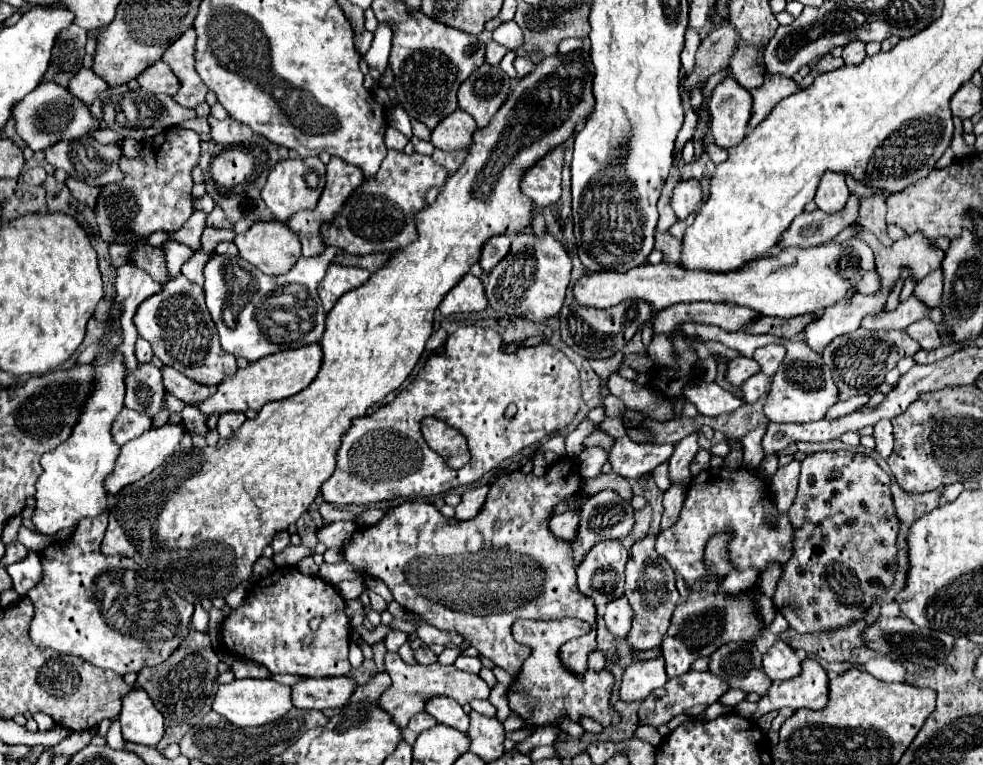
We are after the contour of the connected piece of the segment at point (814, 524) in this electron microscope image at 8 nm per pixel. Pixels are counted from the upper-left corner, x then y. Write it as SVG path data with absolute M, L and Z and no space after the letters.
M834 451L834 453L810 453L800 463L800 483L796 491L796 499L792 507L788 509L788 519L794 529L792 539L792 559L784 565L782 575L776 583L776 593L772 597L776 609L788 619L790 627L796 627L796 631L826 631L828 627L840 627L850 621L858 621L864 611L874 603L882 601L884 591L894 581L894 561L896 561L896 533L898 533L898 517L894 513L894 503L890 497L890 477L876 465L876 461L864 453L852 453L852 451Z

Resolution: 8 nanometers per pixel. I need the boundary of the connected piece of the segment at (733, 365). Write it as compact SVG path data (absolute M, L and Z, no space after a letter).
M738 357L738 359L732 359L724 371L724 381L734 385L734 387L740 387L740 383L744 383L744 379L748 379L750 375L758 373L758 367L756 367L756 361L754 359L748 359L748 357Z

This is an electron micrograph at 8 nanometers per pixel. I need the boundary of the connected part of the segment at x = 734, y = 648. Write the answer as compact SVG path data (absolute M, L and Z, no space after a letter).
M726 643L712 653L708 671L716 677L722 677L722 681L732 689L740 689L744 693L754 691L758 695L764 695L772 685L772 681L764 675L764 671L760 671L760 659L762 659L762 653L758 653L758 649L752 643Z

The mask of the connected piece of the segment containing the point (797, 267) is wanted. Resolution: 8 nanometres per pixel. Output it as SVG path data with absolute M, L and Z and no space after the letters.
M850 239L842 245L836 243L826 243L820 247L788 247L778 251L776 255L770 255L768 259L756 259L756 263L748 263L748 267L740 271L730 271L730 273L708 273L708 271L680 271L680 265L672 263L644 263L632 271L626 273L616 273L616 271L600 271L600 273L588 273L582 279L576 281L574 285L574 299L576 303L584 307L612 307L624 299L644 299L656 307L670 307L674 303L688 303L688 301L730 301L736 305L744 305L754 309L756 313L762 315L774 315L774 317L796 317L804 313L820 315L826 307L832 307L840 299L844 299L846 291L850 291L864 275L864 271L874 269L874 255L872 249L862 241L862 239Z

